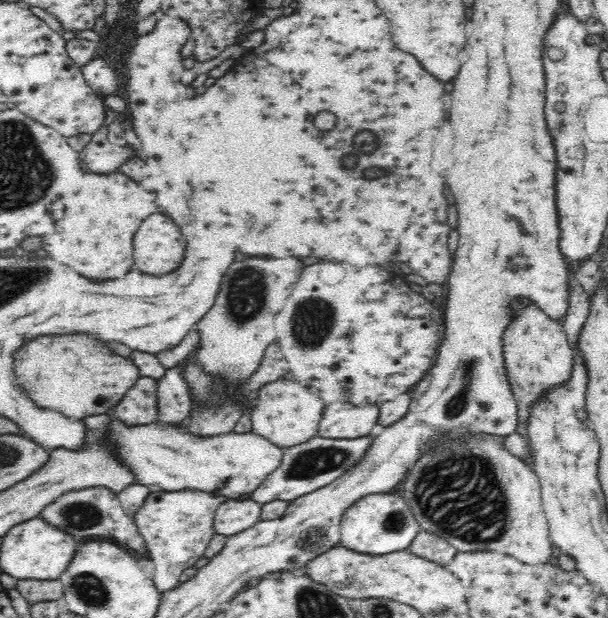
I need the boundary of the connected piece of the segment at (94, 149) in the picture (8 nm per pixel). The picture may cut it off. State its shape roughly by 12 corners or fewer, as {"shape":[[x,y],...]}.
{"shape":[[105,128],[79,152],[91,173],[112,174],[134,155]]}

